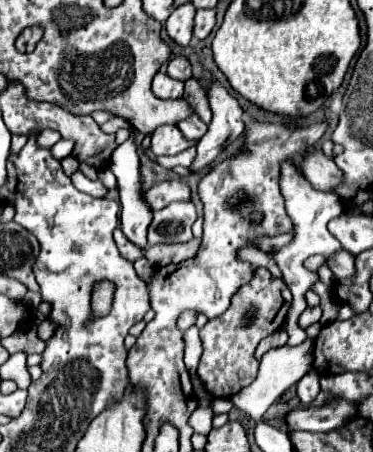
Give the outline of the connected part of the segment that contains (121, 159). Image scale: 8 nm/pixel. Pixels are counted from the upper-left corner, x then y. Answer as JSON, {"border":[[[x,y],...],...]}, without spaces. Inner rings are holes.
{"border":[[[130,129],[130,137],[118,145],[112,153],[110,159],[110,171],[116,175],[118,179],[118,193],[120,193],[120,221],[122,221],[122,231],[124,235],[134,241],[138,247],[146,247],[146,229],[150,225],[150,217],[152,217],[152,209],[148,207],[148,203],[144,201],[144,193],[142,193],[142,175],[140,175],[140,159],[137,152],[137,146],[134,143],[134,129]]]}

